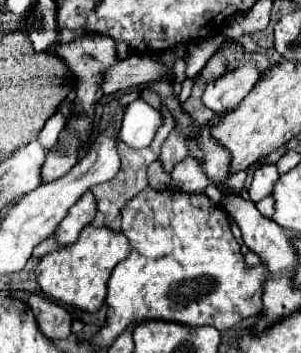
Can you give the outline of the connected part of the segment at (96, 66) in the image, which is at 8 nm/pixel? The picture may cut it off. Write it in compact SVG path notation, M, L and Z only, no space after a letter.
M83 34L81 38L75 38L73 42L63 44L61 40L57 40L53 44L53 52L63 58L69 66L69 70L75 74L77 78L77 100L75 100L75 112L79 114L73 122L69 120L67 130L75 130L81 136L81 144L87 146L89 144L89 128L93 122L93 114L95 114L95 104L103 98L103 82L105 82L105 72L109 68L113 68L113 64L119 64L121 58L117 56L117 42L113 42L113 38L101 38L101 34Z

